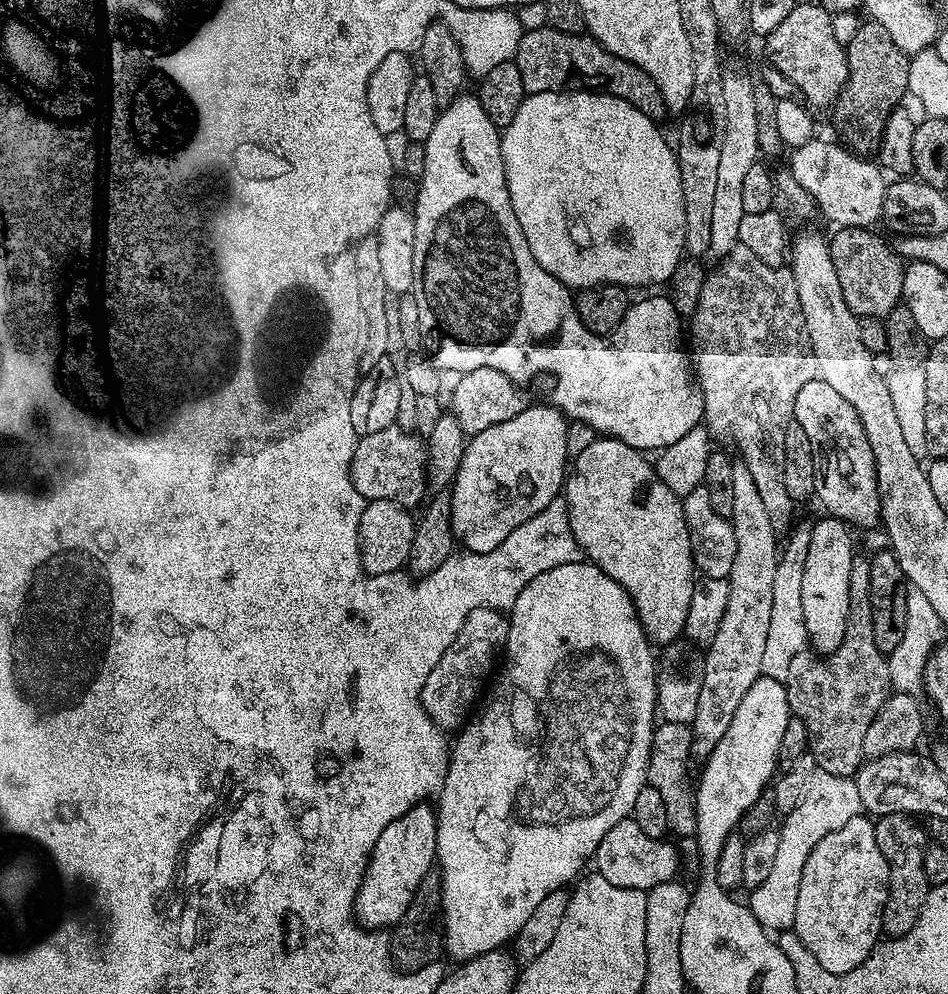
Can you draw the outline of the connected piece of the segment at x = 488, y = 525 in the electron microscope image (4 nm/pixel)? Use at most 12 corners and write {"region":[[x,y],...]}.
{"region":[[551,403],[464,445],[449,522],[502,546],[561,495],[569,421]]}

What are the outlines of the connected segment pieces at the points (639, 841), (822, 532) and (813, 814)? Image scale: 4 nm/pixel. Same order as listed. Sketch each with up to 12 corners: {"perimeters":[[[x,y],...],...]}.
{"perimeters":[[[631,818],[602,838],[595,871],[648,893],[677,879],[680,856]],[[811,525],[802,607],[811,651],[829,656],[850,614],[853,529]],[[817,770],[779,825],[771,873],[746,903],[791,929],[802,866],[826,834],[864,812],[850,776]]]}

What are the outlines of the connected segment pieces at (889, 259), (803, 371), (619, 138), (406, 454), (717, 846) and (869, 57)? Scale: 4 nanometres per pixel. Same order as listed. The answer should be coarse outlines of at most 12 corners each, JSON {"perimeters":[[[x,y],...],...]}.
{"perimeters":[[[836,228],[830,258],[857,316],[901,303],[905,261],[872,228]],[[739,243],[690,317],[702,424],[772,523],[818,376],[791,267]],[[617,96],[503,125],[530,254],[579,290],[685,259],[676,149]],[[400,426],[359,437],[348,473],[369,500],[413,506],[426,444]],[[760,675],[703,761],[696,852],[728,835],[778,772],[784,682]],[[861,23],[831,109],[841,141],[879,149],[884,119],[908,96],[910,56]]]}

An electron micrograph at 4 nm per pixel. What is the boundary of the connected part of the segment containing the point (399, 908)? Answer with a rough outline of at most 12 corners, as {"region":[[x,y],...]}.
{"region":[[428,802],[374,842],[358,886],[365,928],[400,923],[433,871],[438,826]]}

